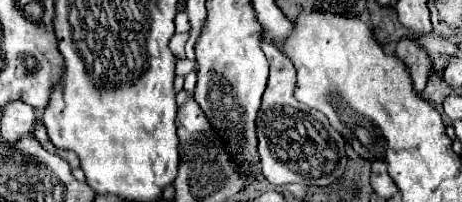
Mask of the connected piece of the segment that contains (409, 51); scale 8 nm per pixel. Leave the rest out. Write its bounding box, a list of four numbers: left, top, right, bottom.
[394,39,430,93]

